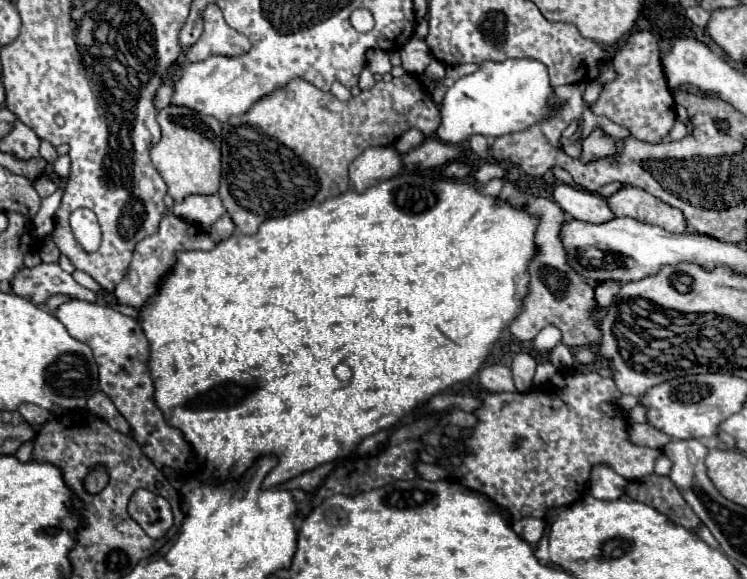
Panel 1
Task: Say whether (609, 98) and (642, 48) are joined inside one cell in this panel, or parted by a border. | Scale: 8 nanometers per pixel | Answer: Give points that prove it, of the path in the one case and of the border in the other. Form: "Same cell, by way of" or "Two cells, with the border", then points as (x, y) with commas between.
Same cell, by way of (628, 74)

